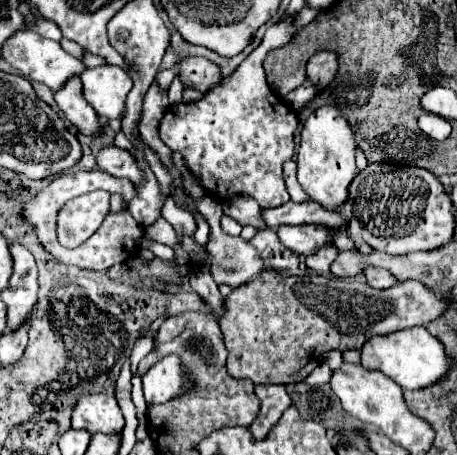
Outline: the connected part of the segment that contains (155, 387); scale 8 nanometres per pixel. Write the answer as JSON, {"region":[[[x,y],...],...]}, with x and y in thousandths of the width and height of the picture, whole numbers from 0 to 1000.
{"region":[[[363,782],[311,826],[311,848],[319,888],[346,888],[389,870],[398,853],[416,848],[416,835],[394,809],[394,791],[385,782]]]}

